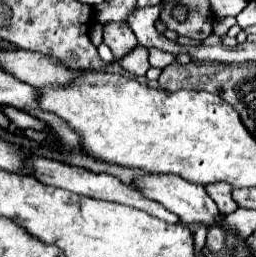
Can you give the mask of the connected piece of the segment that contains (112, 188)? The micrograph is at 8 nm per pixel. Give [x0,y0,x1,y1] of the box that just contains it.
[35,157,181,223]

